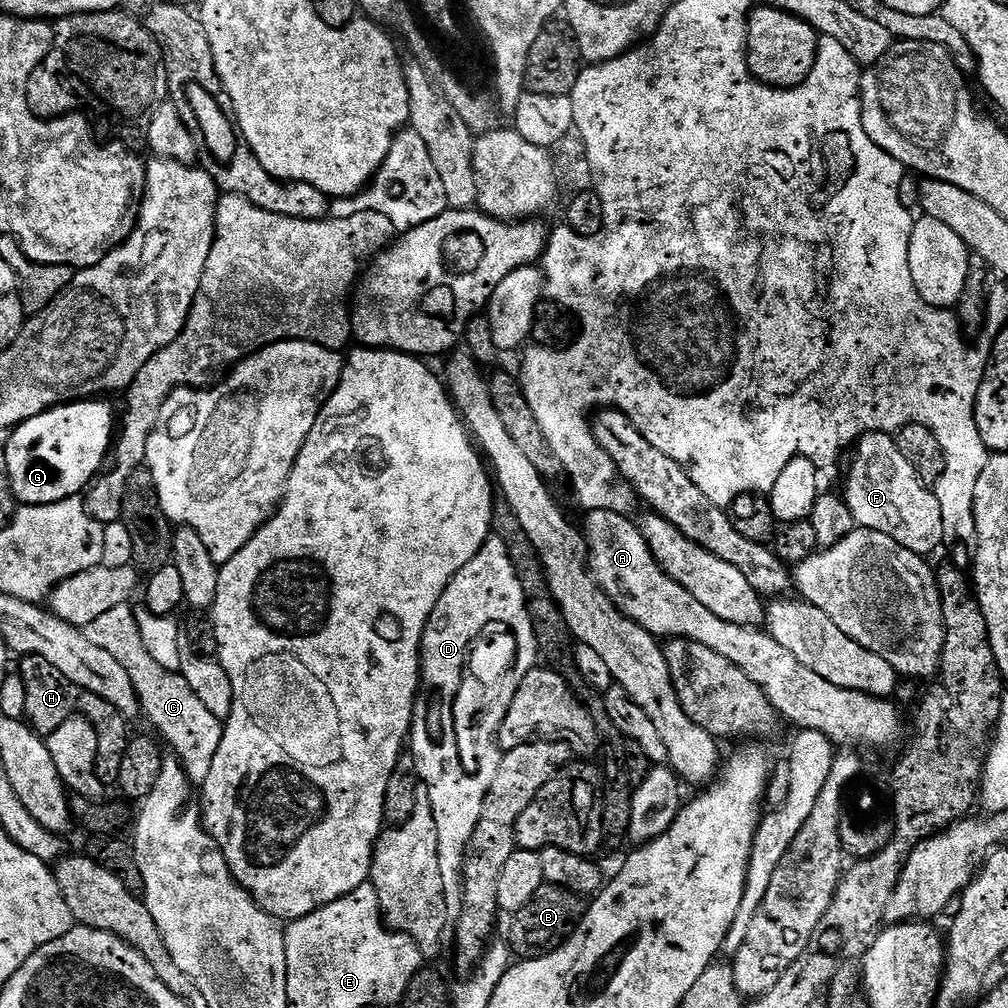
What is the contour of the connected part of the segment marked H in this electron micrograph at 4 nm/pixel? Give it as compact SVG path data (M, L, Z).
M26 656L19 661L18 674L26 686L26 720L36 733L47 738L62 722L72 720L76 716L89 720L98 734L98 758L96 773L105 786L116 784L118 770L122 770L122 757L126 755L126 746L130 739L129 721L106 698L98 698L98 694L90 694L82 686L74 686L62 670L50 666L46 658L41 656Z

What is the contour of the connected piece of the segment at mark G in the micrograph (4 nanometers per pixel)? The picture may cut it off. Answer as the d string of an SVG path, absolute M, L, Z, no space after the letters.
M89 398L87 400L73 400L70 404L59 404L56 408L51 408L49 412L38 414L34 418L22 421L21 424L16 425L11 429L8 437L8 445L6 446L6 475L8 481L12 483L12 492L16 496L17 501L21 505L27 506L29 504L57 504L71 496L79 496L91 485L92 481L96 479L98 473L105 467L104 455L109 455L110 445L114 440L114 432L112 436L112 408L107 404L107 399L104 398Z

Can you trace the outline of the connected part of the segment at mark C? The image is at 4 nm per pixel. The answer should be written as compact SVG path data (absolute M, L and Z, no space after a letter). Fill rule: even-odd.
M126 603L122 606L114 606L114 610L102 614L102 618L90 622L83 631L86 638L90 638L90 642L94 642L94 646L106 650L126 670L126 674L130 676L130 682L134 682L136 695L140 698L141 713L145 717L148 715L153 726L168 739L169 746L176 751L173 752L175 759L184 765L184 772L192 785L203 786L210 774L210 766L214 766L214 754L218 754L224 724L214 714L210 714L210 710L206 710L206 705L198 698L198 694L194 694L194 690L190 690L184 676L181 676L179 672L166 670L164 666L158 666L158 662L154 662L154 654L150 654L150 650L146 650L146 642L142 642L142 634L136 621L133 605Z

